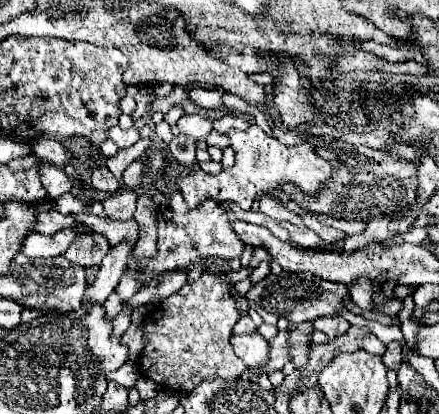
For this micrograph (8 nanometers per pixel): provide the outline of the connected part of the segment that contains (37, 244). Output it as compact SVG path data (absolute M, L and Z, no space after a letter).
M59 230L53 236L43 236L33 232L31 236L25 238L23 244L23 254L29 258L53 258L53 256L61 256L65 254L65 250L83 234L89 234L89 230Z

